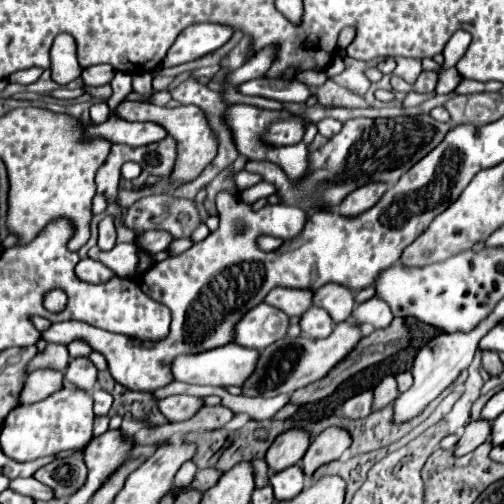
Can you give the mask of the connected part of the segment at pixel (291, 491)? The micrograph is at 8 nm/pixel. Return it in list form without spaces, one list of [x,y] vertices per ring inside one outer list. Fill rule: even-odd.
[[[298,464],[280,470],[280,472],[272,472],[270,474],[270,486],[274,488],[274,494],[278,500],[290,500],[296,494],[302,492],[304,488],[304,472]]]

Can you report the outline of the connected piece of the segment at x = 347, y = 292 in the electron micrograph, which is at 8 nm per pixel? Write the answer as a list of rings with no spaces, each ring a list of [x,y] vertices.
[[[324,284],[314,292],[314,306],[326,308],[336,324],[350,318],[354,304],[354,292],[340,284]]]

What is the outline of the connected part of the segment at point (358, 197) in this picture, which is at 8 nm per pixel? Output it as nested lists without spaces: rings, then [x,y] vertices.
[[[380,182],[364,184],[364,186],[356,188],[356,192],[350,192],[346,196],[346,200],[338,206],[338,212],[342,216],[358,216],[358,214],[362,214],[382,198],[386,188],[388,188],[388,184],[380,184]]]

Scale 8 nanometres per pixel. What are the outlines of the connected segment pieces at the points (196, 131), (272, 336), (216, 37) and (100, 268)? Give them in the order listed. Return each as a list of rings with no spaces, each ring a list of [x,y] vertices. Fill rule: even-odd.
[[[120,102],[116,108],[116,114],[124,120],[130,122],[154,122],[158,126],[162,126],[168,136],[172,136],[176,140],[176,164],[174,170],[170,172],[170,182],[174,184],[188,184],[194,178],[200,176],[200,172],[212,162],[212,156],[216,156],[216,138],[212,136],[204,112],[200,112],[200,108],[196,106],[178,106],[178,108],[160,108],[148,102]]]
[[[262,302],[256,308],[252,308],[252,312],[248,312],[244,316],[244,320],[240,320],[240,324],[236,326],[236,342],[244,344],[246,348],[266,348],[268,344],[274,344],[276,340],[286,336],[288,330],[288,316]]]
[[[218,24],[188,26],[184,32],[180,32],[176,42],[168,50],[162,66],[170,68],[170,66],[178,66],[202,58],[204,54],[214,52],[222,44],[226,44],[230,36],[232,36],[232,28],[222,28]]]
[[[80,260],[74,268],[74,274],[84,280],[84,282],[92,282],[92,284],[100,284],[100,282],[106,282],[110,280],[114,274],[114,270],[110,270],[108,266],[104,266],[102,262],[96,262],[96,260]]]

